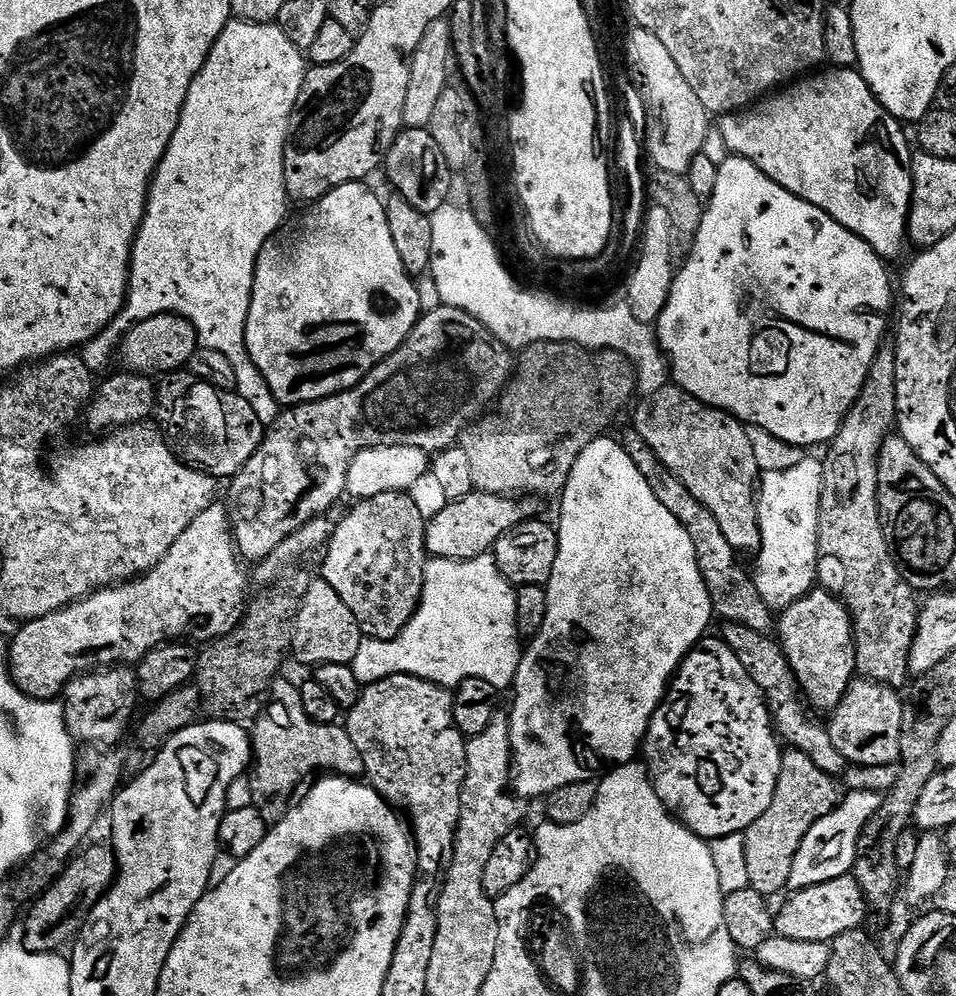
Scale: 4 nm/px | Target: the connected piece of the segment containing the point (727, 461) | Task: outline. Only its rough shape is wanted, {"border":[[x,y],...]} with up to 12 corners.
{"border":[[670,382],[634,430],[714,514],[760,549],[761,471],[746,427]]}

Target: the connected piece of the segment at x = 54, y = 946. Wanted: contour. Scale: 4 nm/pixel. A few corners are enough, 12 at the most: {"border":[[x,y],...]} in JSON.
{"border":[[89,843],[32,904],[22,939],[61,951],[116,880],[116,853]]}

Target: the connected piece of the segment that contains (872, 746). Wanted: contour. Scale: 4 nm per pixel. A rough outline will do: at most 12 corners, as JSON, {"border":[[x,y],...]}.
{"border":[[863,678],[831,713],[845,763],[897,763],[903,697]]}

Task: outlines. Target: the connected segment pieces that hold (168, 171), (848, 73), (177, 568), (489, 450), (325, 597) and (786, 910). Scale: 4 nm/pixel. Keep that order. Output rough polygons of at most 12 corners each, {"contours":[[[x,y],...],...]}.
{"contours":[[[230,22],[182,106],[132,247],[128,297],[83,345],[109,371],[173,312],[254,366],[256,263],[285,227],[305,53]],[[856,68],[719,117],[729,153],[875,252],[905,243],[910,136]],[[214,502],[149,572],[11,637],[31,699],[211,642],[244,619],[250,572]],[[531,344],[459,438],[475,491],[563,493],[637,392],[622,354]],[[322,578],[292,630],[304,664],[351,664],[362,633]],[[849,874],[792,892],[775,935],[828,944],[870,916]]]}

